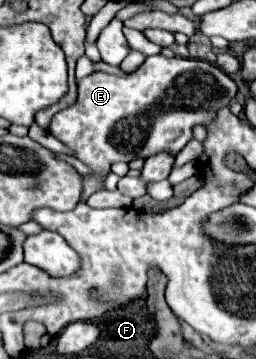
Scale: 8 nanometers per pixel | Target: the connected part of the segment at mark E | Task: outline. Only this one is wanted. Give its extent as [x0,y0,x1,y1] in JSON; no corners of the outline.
[48,54,236,202]

